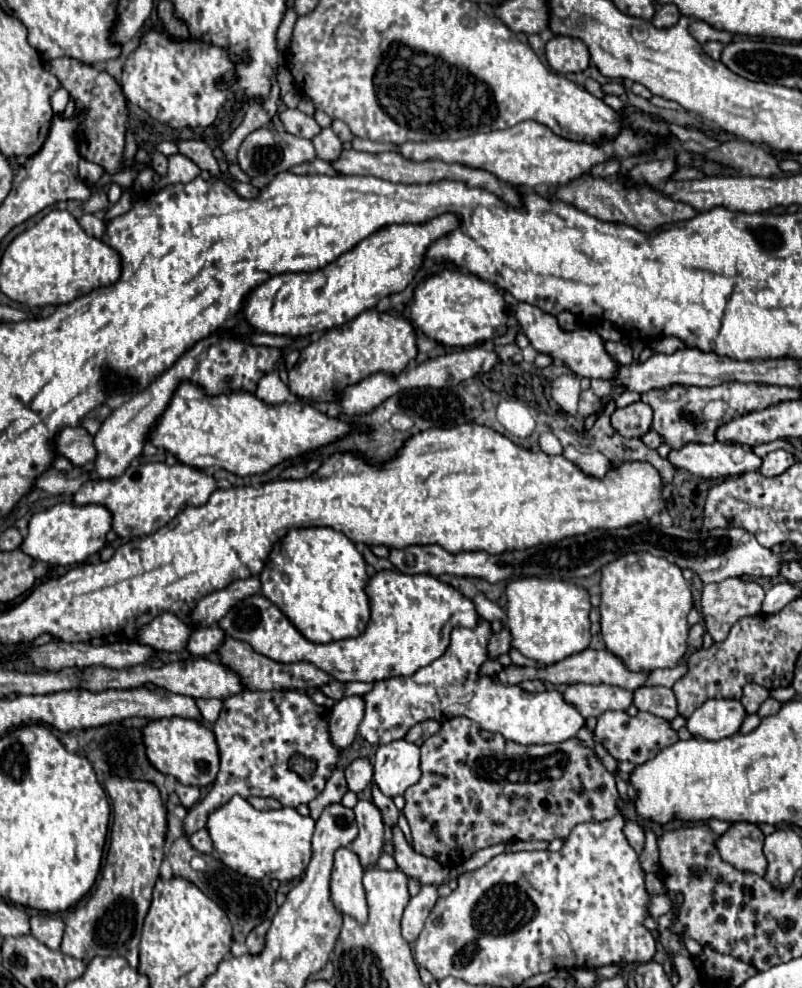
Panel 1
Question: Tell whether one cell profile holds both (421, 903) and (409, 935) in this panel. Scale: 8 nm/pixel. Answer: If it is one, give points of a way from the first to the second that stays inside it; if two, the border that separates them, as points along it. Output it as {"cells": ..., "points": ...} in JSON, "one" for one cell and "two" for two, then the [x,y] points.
{"cells":"one","points":[[415,917]]}

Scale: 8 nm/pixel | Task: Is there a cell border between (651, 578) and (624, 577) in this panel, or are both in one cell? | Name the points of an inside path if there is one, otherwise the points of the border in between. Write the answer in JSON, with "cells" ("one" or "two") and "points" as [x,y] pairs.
{"cells":"one","points":[[638,578]]}

